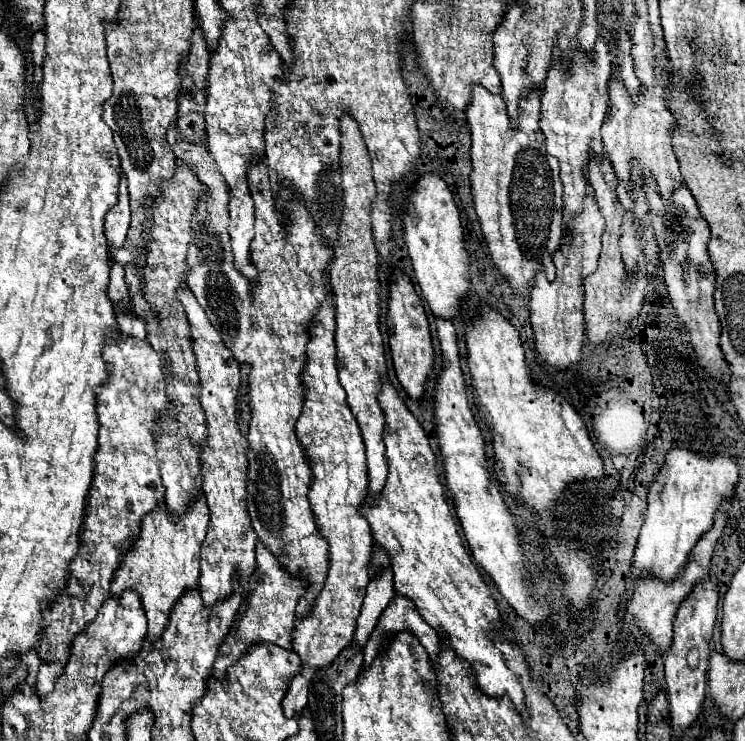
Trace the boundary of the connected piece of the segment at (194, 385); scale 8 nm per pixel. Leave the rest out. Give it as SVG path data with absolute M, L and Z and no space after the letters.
M177 160L177 170L171 180L163 182L161 194L149 202L151 208L151 228L145 238L151 238L145 246L145 266L141 268L143 276L143 294L153 310L157 322L147 322L147 340L161 356L161 370L165 376L165 394L169 400L169 412L161 418L161 426L155 432L157 458L161 462L161 476L165 486L165 502L173 514L183 514L185 506L191 504L193 492L201 486L201 464L199 450L205 440L205 414L199 404L199 380L197 380L197 362L193 356L193 344L189 338L189 322L179 304L175 290L185 284L185 256L191 242L191 218L197 206L199 196L207 194L207 188L199 182L191 164Z

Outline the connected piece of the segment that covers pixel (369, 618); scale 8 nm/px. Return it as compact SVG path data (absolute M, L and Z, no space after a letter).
M385 568L377 576L373 576L371 582L367 584L367 594L365 594L365 600L361 606L361 616L357 618L357 630L353 636L353 640L359 646L365 646L381 612L387 608L387 604L393 600L393 596L395 596L393 572L391 572L391 568Z

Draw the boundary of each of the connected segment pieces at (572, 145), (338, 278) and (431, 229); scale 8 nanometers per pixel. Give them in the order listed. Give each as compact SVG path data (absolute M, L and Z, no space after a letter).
M597 38L595 48L591 52L583 50L583 46L575 46L565 58L559 46L553 48L553 64L547 72L545 90L541 94L541 132L545 136L545 146L551 156L559 160L561 168L561 182L563 182L563 218L571 220L575 214L583 210L583 198L587 194L587 162L591 152L597 156L603 156L603 142L601 142L601 126L607 114L609 104L609 92L607 82L611 76L611 54L609 44L605 38Z
M341 114L341 188L343 188L343 216L339 220L337 244L329 264L331 288L337 306L337 370L341 386L347 392L347 404L359 422L361 436L367 450L369 494L375 498L383 490L387 478L387 458L383 444L383 412L377 404L379 382L387 376L383 338L379 332L379 280L377 280L377 248L371 228L371 202L377 192L371 176L371 158L365 150L359 126L353 114Z
M423 174L411 188L411 204L403 216L403 240L409 250L417 282L437 318L451 320L469 288L469 254L465 250L459 210L451 190L437 174Z

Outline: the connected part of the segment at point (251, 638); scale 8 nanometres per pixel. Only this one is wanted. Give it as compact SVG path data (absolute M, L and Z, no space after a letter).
M257 542L255 554L257 566L253 578L249 580L249 602L241 602L233 626L229 628L225 642L221 642L221 654L217 654L217 662L213 664L213 674L217 678L223 678L225 670L235 664L239 656L243 656L255 642L273 642L277 646L289 648L289 638L295 622L295 606L305 592L307 582L303 578L293 578L287 570L283 570L283 566L263 542Z

